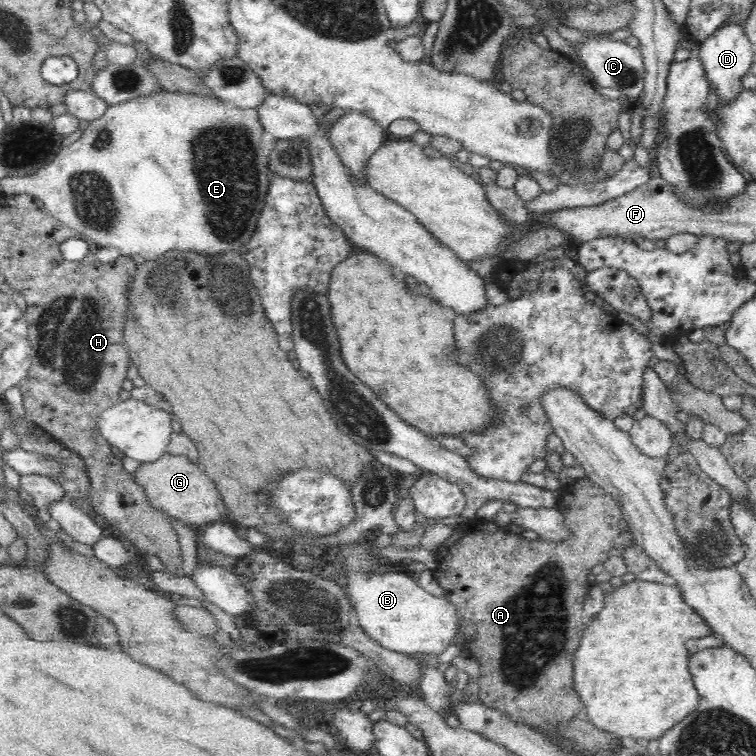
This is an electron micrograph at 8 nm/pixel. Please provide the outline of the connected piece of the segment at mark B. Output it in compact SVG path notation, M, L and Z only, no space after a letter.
M389 571L386 572L386 574L346 574L345 577L348 580L346 584L346 594L349 595L350 602L353 603L355 622L363 628L368 636L370 636L375 642L378 642L378 644L385 646L387 650L402 652L410 656L416 656L417 654L431 654L438 658L441 654L444 654L452 644L454 644L454 640L456 640L458 636L462 636L462 615L458 613L458 607L445 596L430 594L430 592L426 592L424 588L418 586L416 575L411 575L407 571Z

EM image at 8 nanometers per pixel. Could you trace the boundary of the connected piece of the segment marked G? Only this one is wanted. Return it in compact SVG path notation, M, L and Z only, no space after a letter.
M164 453L154 462L142 463L133 473L134 479L144 487L152 505L168 513L174 520L201 526L225 521L227 506L217 484L199 466L199 463L179 454Z

